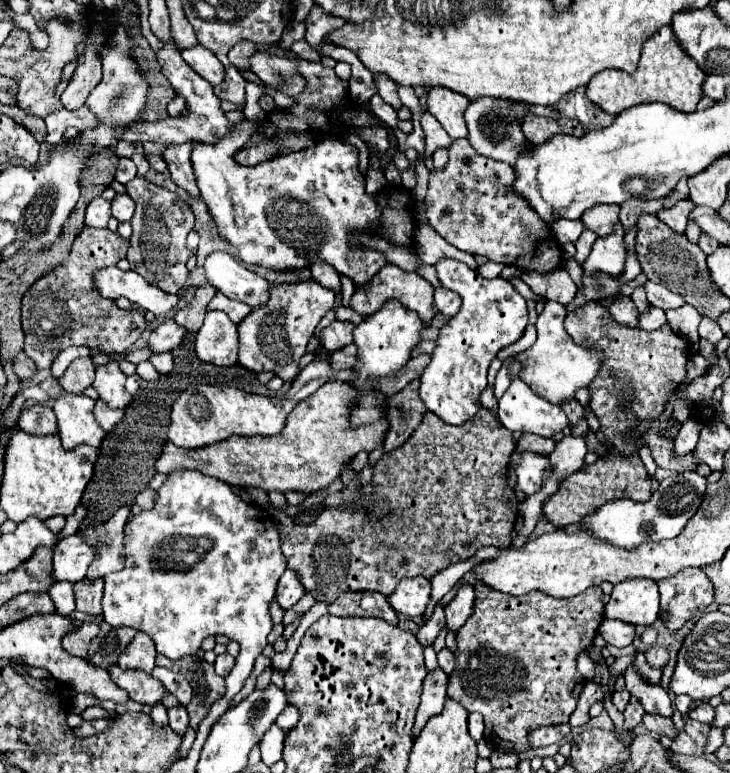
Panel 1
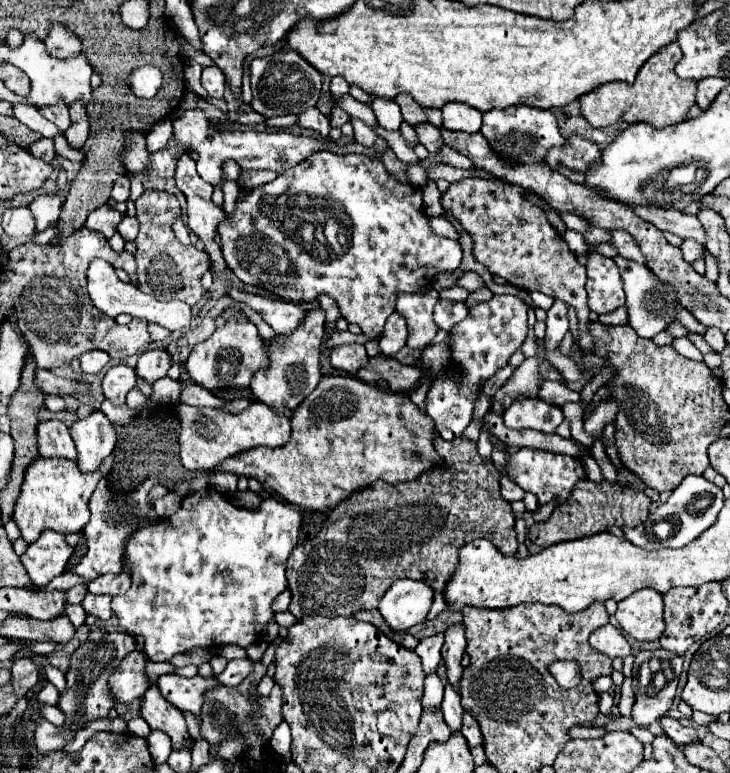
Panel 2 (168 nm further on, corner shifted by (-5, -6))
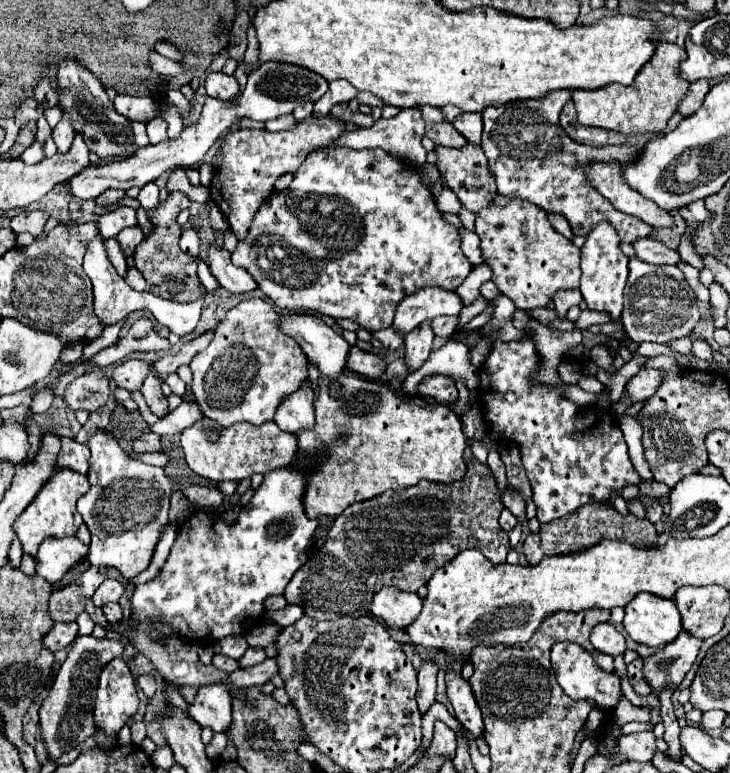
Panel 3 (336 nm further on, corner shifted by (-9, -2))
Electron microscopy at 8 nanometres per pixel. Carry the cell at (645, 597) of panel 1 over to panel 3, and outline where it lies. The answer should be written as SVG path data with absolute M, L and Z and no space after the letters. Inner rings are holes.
M641 593L627 603L623 627L633 641L659 647L677 639L681 633L681 615L671 599Z

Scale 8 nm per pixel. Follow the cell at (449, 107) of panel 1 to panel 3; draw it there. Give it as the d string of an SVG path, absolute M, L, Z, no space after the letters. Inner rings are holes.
M463 113L453 121L455 129L467 137L469 143L479 145L481 143L481 131L483 131L483 123L481 123L481 113Z

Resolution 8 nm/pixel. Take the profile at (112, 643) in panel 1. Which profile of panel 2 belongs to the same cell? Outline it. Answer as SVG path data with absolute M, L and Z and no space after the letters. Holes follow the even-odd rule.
M109 633L105 635L101 641L93 643L81 643L73 653L71 653L71 661L69 661L69 669L65 673L65 681L67 687L63 693L59 693L57 699L57 707L65 713L65 725L61 729L71 729L71 731L79 731L81 727L85 727L89 721L95 719L103 719L107 717L109 709L115 705L113 703L113 695L109 695L107 689L107 679L109 675L119 667L119 663L123 661L125 655L129 655L135 649L135 639L127 633Z

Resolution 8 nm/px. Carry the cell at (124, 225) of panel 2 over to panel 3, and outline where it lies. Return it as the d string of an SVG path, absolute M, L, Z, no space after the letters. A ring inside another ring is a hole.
M133 225L133 227L125 227L119 235L117 235L119 243L121 243L121 249L125 255L131 255L135 251L135 247L141 243L143 239L143 231L139 229L139 225Z

